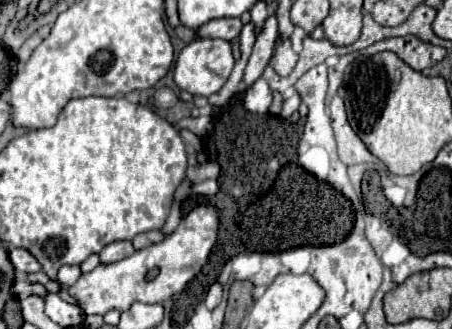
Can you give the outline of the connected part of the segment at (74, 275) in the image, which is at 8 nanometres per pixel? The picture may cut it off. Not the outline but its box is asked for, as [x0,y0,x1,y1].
[57,265,81,287]

